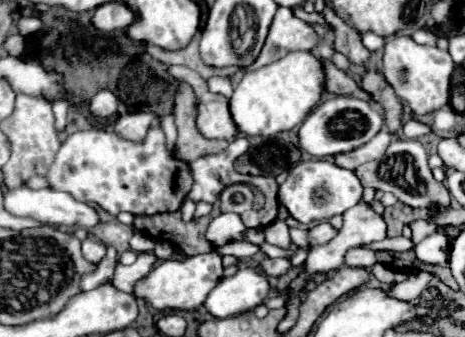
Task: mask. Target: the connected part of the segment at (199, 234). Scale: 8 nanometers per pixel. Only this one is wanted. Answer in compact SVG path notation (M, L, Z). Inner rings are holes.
M215 206L211 214L191 220L191 222L183 222L179 212L137 216L135 228L151 236L153 240L173 242L173 246L181 248L185 256L195 256L195 254L205 254L213 250L213 244L205 238L205 230L217 214L221 214L219 206Z

